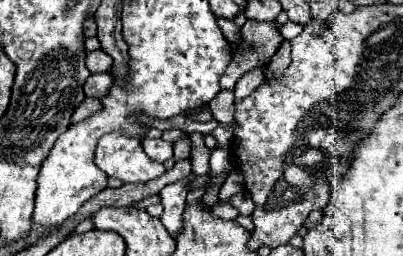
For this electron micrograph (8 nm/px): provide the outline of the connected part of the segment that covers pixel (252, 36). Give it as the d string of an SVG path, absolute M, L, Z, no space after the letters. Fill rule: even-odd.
M248 20L240 28L240 36L240 42L230 44L232 60L224 70L224 76L220 76L222 90L232 90L246 72L268 64L268 60L278 52L280 44L284 42L276 22Z

